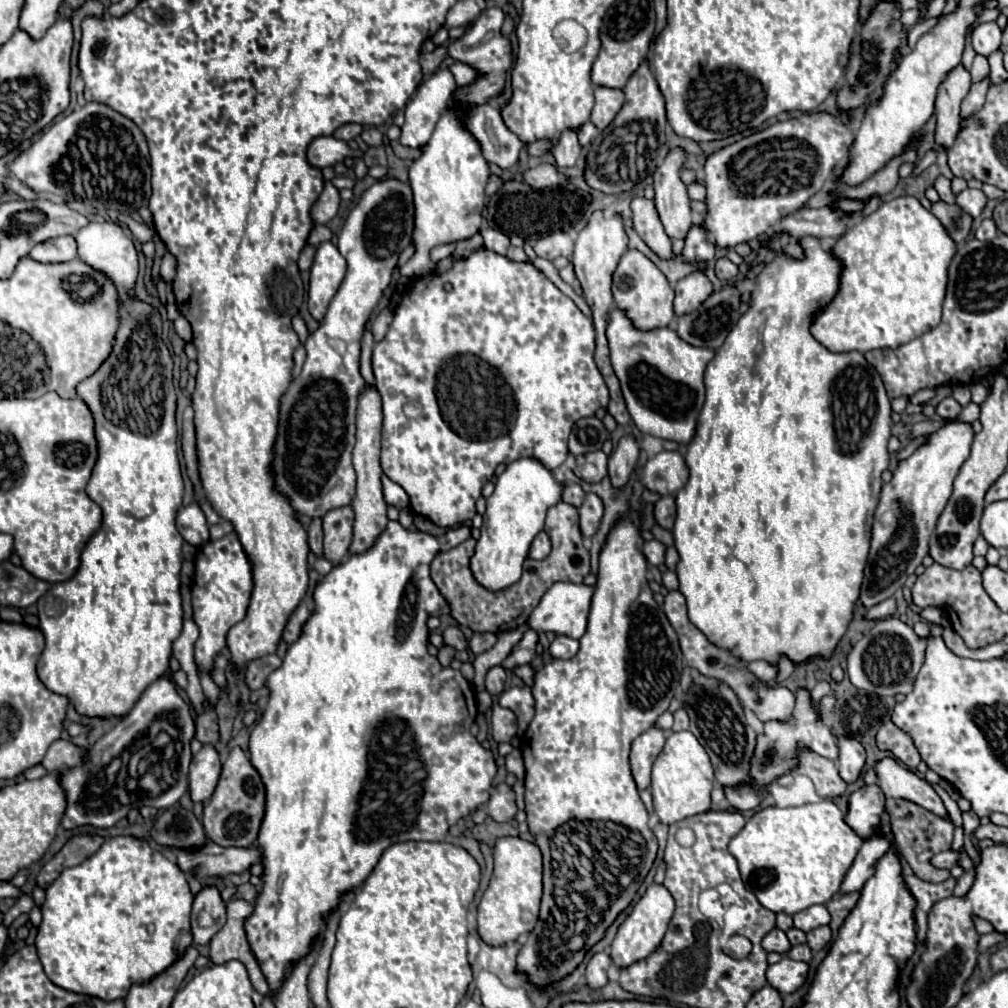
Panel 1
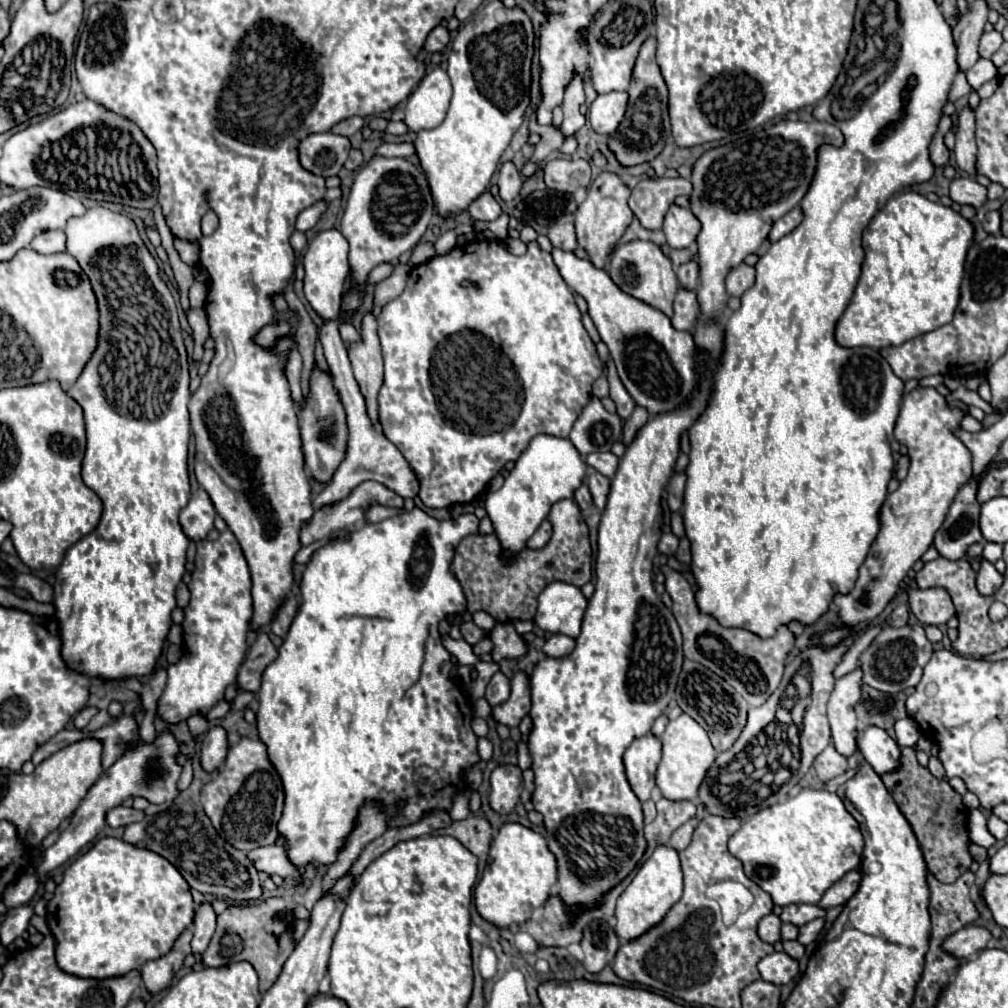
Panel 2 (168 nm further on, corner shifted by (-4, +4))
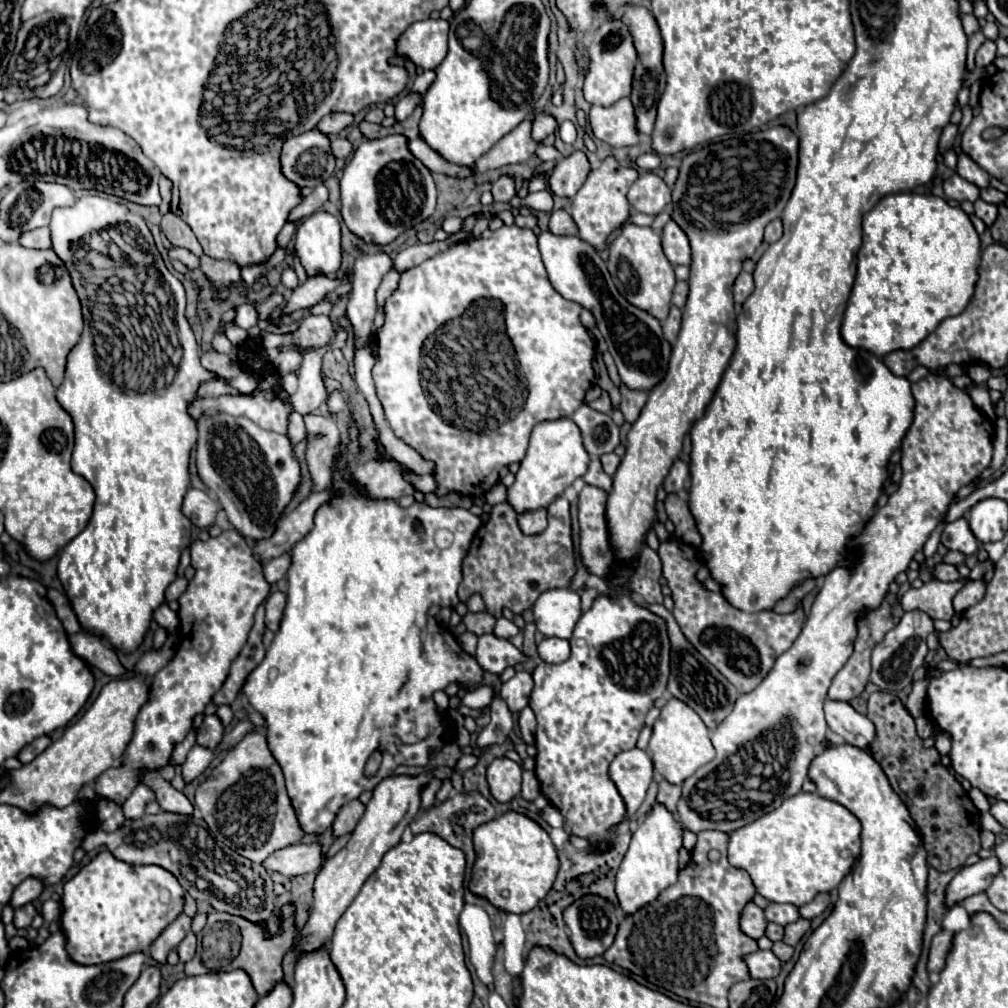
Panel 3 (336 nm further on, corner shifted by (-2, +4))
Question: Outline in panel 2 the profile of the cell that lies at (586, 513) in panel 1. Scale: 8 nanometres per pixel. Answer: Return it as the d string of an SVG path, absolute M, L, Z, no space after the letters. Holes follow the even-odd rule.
M594 472L590 478L588 478L588 488L590 488L590 494L592 494L592 500L594 500L594 506L596 508L604 508L606 506L606 500L608 500L608 492L610 492L610 482L606 476Z

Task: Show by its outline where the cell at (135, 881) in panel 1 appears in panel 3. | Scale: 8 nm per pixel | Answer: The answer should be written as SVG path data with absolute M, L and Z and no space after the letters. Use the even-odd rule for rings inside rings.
M102 852L64 884L62 908L70 958L80 964L104 964L132 952L146 952L156 934L184 908L184 888L160 866L128 866Z

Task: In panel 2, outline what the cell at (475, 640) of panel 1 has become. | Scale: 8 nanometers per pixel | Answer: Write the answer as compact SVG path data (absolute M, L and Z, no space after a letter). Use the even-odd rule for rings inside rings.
M474 612L474 614L472 614L472 620L474 620L474 624L476 624L480 630L484 630L486 634L490 634L490 632L494 630L494 626L496 626L496 620L490 618L490 614Z

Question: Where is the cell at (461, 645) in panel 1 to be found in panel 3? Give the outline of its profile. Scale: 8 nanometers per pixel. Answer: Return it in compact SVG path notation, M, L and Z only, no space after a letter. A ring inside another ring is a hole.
M484 610L484 612L468 612L464 616L466 630L474 632L476 636L482 636L482 634L492 632L494 630L494 622L496 622L496 618L488 610Z

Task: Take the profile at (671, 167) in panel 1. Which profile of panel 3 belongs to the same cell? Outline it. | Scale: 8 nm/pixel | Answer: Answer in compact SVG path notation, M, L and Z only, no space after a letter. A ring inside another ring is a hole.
M668 222L662 232L662 248L670 264L676 266L690 266L690 242L686 234L676 226L676 222Z

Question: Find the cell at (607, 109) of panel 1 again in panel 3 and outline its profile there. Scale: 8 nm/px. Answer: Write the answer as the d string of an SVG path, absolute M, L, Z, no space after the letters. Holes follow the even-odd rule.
M622 98L620 102L608 108L592 106L588 122L592 126L594 136L614 148L634 146L640 142L640 132L636 128L636 114L630 98Z

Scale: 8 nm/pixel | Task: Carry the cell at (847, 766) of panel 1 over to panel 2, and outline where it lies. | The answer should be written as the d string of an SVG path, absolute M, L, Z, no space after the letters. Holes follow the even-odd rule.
M856 668L852 674L836 680L832 696L828 700L828 720L832 726L834 748L850 758L858 750L858 726L854 704L860 698L860 678L862 670Z

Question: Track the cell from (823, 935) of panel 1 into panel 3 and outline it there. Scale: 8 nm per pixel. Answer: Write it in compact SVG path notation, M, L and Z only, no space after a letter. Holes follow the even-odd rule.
M796 920L796 922L792 922L792 924L786 924L784 926L784 938L782 938L782 942L786 942L786 944L790 944L790 946L796 946L800 940L802 940L802 936L804 936L804 932L810 928L810 922L808 920Z

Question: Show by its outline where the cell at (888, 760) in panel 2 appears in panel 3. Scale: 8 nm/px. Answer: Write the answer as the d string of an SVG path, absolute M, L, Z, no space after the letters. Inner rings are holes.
M826 698L824 702L824 714L830 730L838 736L842 736L848 744L860 746L868 750L868 742L872 742L872 722L858 714L848 702Z

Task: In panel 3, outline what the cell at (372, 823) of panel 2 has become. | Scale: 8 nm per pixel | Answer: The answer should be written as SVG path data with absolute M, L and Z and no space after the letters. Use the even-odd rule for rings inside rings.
M352 800L340 808L334 820L334 834L344 836L346 832L352 832L356 828L356 822L364 814L364 804L360 800Z

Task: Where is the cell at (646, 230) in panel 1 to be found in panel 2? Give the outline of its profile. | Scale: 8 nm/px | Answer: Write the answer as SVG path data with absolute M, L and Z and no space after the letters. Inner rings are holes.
M646 178L636 184L628 204L644 228L658 232L674 198L690 192L692 182L686 178Z

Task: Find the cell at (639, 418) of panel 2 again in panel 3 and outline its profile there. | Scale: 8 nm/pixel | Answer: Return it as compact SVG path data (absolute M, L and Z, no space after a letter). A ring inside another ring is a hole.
M620 384L620 394L622 394L622 402L620 402L620 410L626 418L626 422L634 422L646 402L646 392L644 390L632 390L626 384Z

